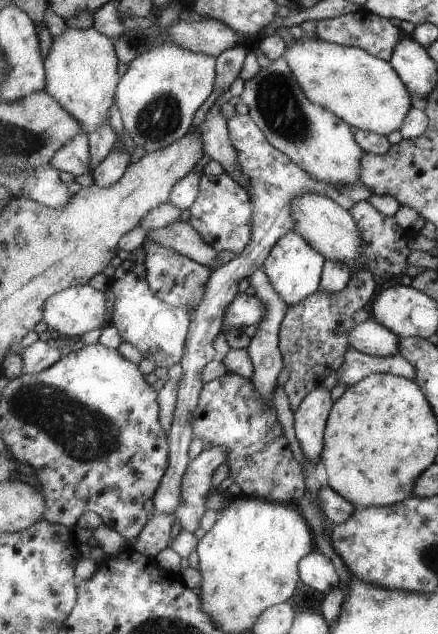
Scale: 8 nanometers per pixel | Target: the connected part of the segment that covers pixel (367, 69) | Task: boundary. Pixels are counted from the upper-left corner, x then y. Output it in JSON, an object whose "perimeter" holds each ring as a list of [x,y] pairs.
{"perimeter":[[[308,38],[295,40],[283,56],[311,102],[328,108],[358,129],[391,134],[400,130],[412,109],[410,90],[391,61],[370,55],[362,48]]]}

